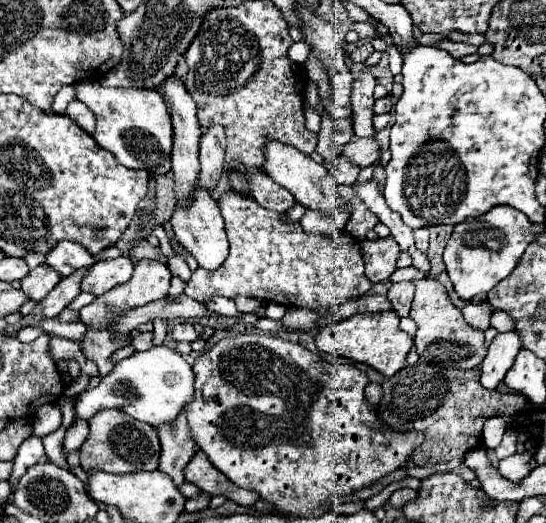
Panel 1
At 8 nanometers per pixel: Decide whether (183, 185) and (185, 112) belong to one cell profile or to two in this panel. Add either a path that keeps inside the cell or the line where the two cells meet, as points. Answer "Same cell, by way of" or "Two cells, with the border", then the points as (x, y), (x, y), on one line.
Same cell, by way of (184, 145)

